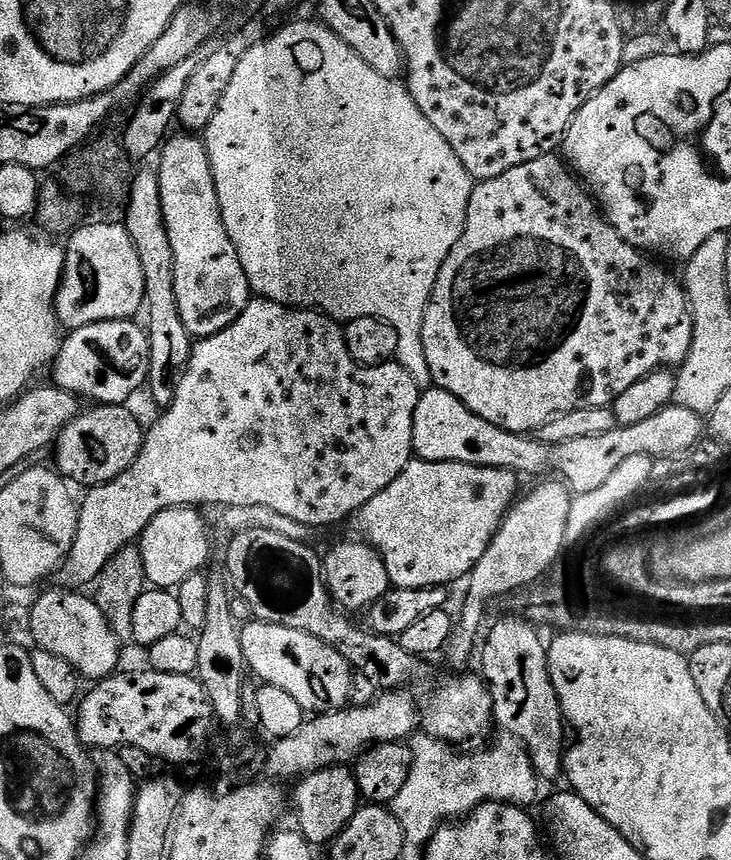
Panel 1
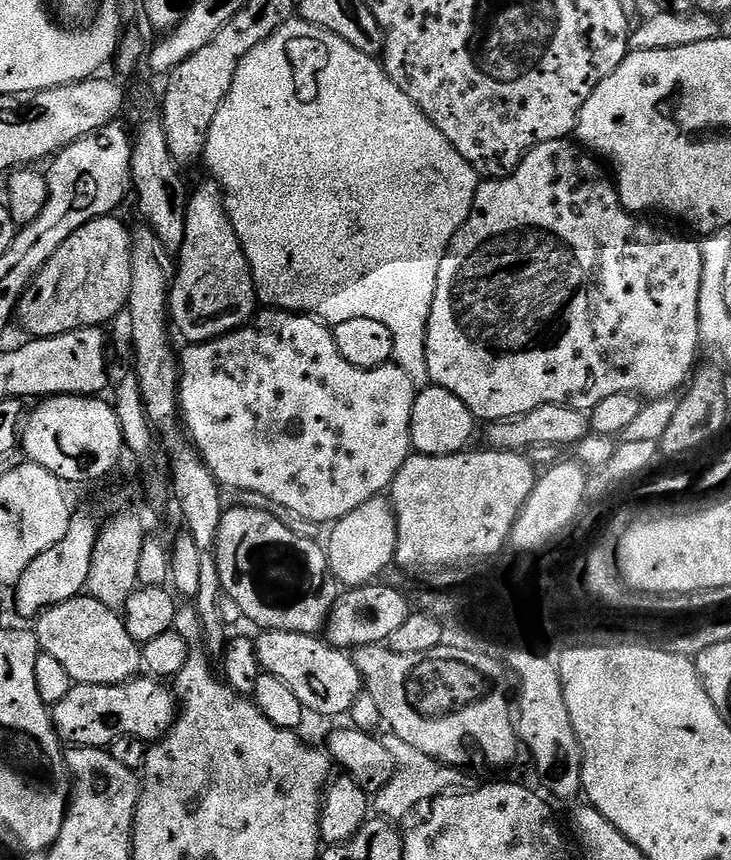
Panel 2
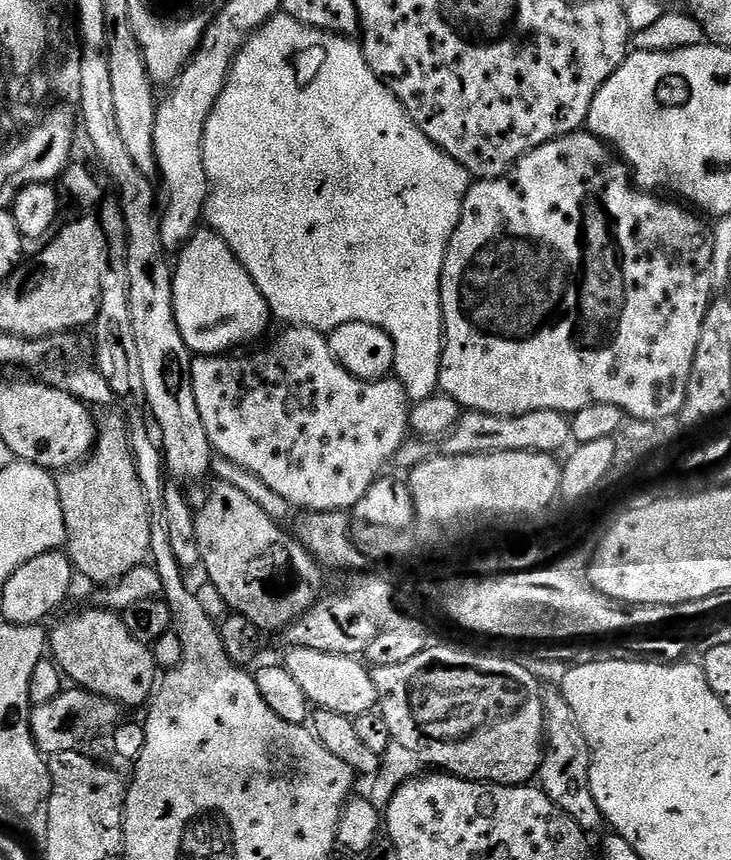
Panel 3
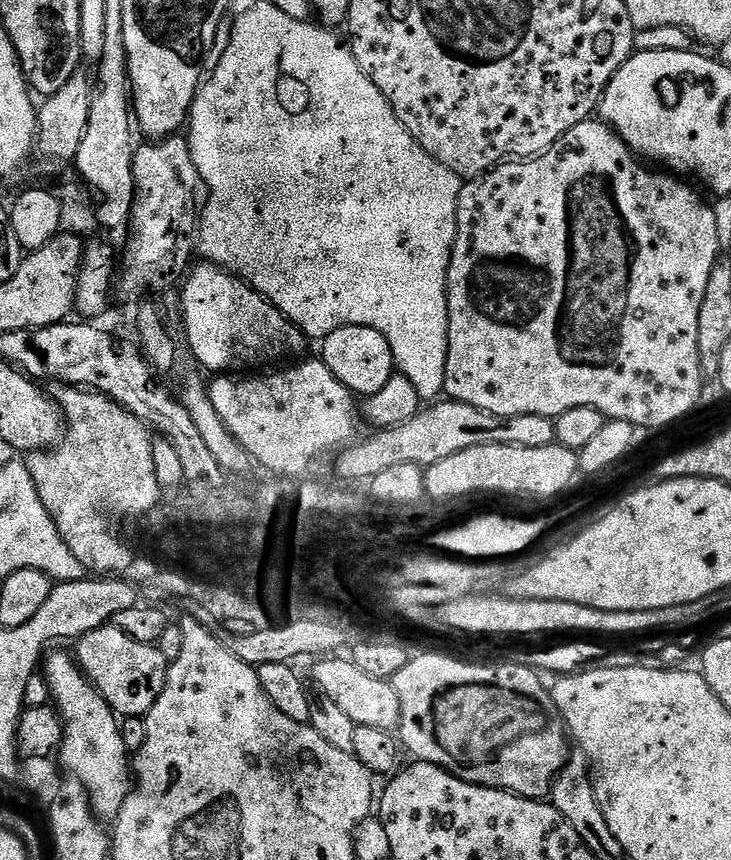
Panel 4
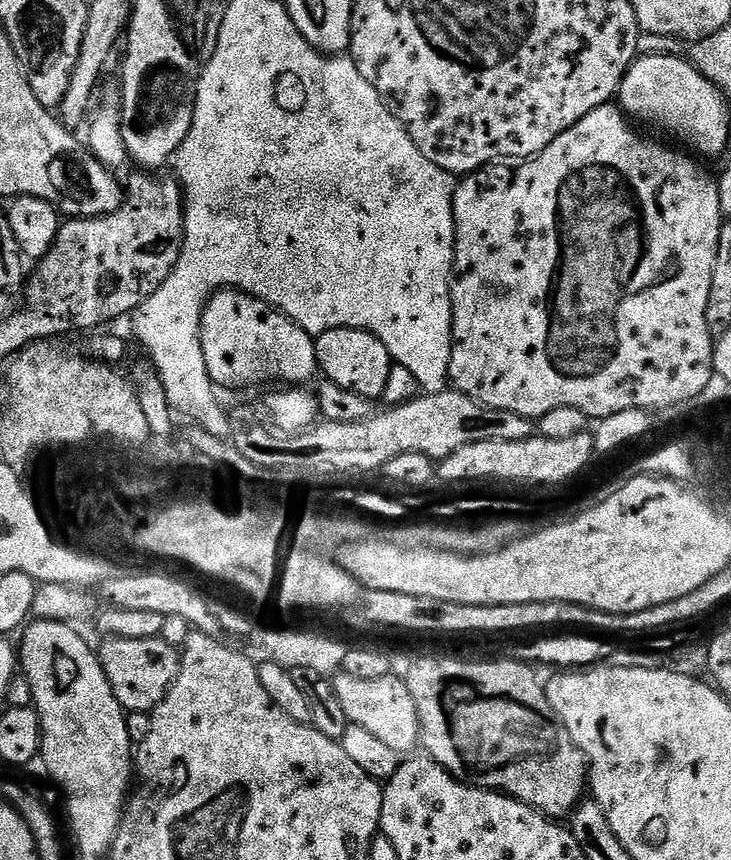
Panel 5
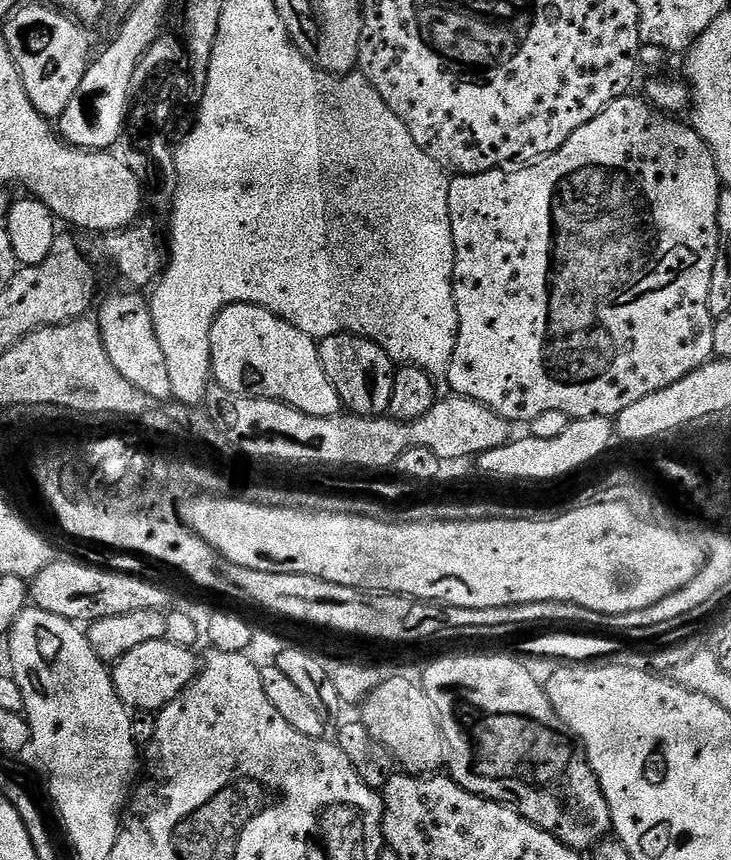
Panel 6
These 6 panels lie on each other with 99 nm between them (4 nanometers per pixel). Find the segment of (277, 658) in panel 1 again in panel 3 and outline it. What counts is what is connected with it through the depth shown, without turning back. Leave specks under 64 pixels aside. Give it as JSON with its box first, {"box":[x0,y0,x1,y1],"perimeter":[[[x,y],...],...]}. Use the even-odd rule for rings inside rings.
{"box":[286,648,378,718],"perimeter":[[[294,648],[287,653],[286,667],[294,674],[298,684],[317,709],[325,712],[337,712],[349,718],[371,713],[377,707],[378,697],[372,681],[371,671],[363,668],[355,656],[322,654],[322,650]]]}

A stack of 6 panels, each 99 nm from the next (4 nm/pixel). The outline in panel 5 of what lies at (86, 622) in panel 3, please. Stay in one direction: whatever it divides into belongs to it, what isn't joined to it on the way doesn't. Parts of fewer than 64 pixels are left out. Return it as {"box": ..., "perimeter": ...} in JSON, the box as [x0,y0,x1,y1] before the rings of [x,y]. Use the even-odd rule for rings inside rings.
{"box":[98,638,180,712],"perimeter":[[[108,638],[98,648],[100,665],[106,670],[106,678],[118,698],[118,702],[128,712],[147,712],[159,706],[170,686],[178,678],[180,652],[162,639],[117,640]]]}

